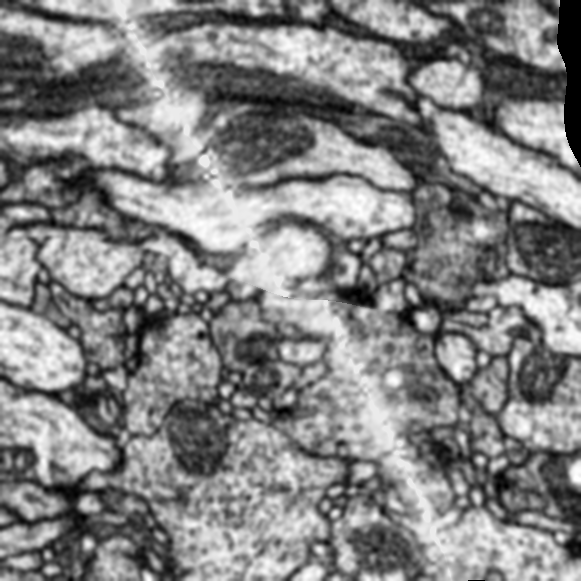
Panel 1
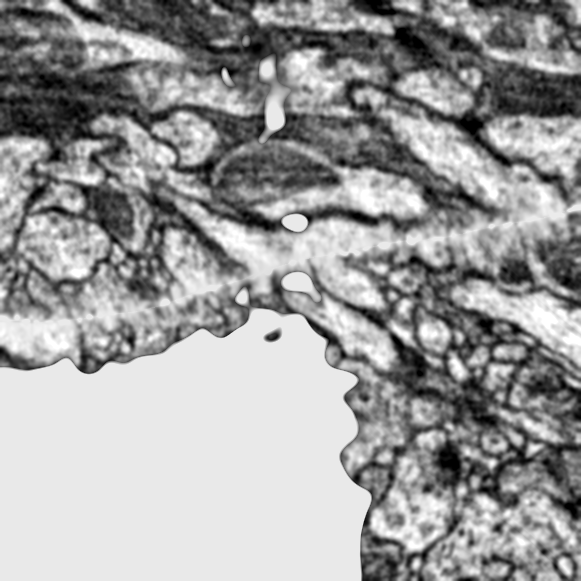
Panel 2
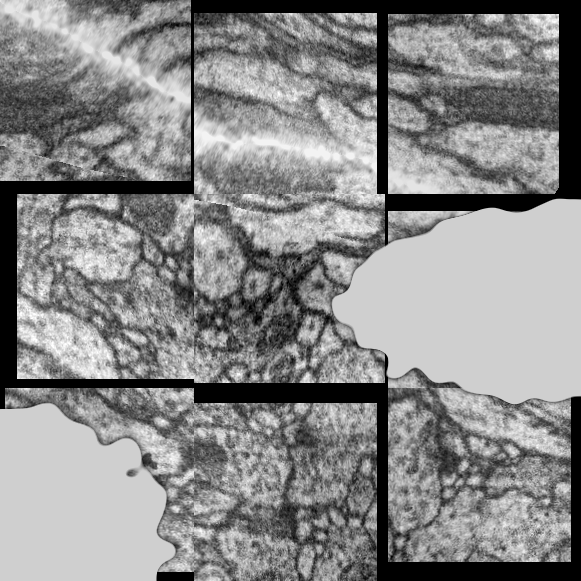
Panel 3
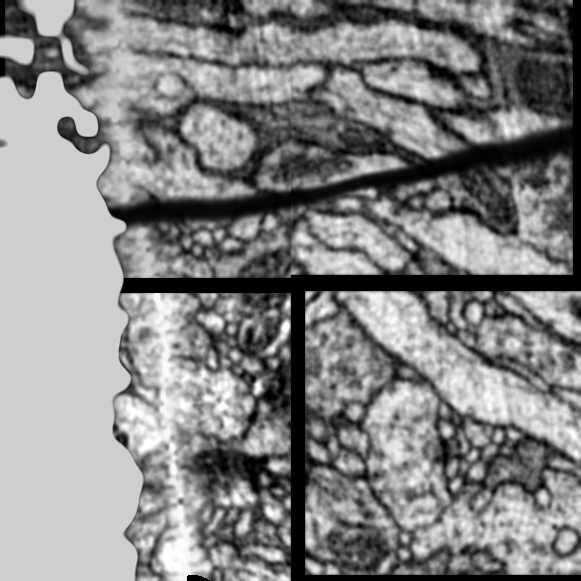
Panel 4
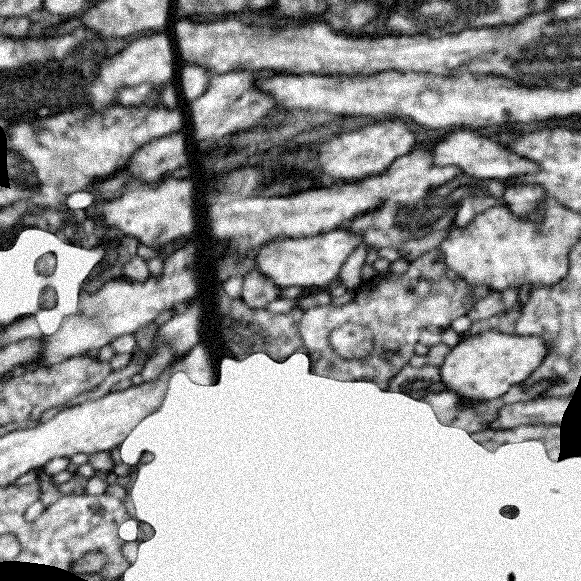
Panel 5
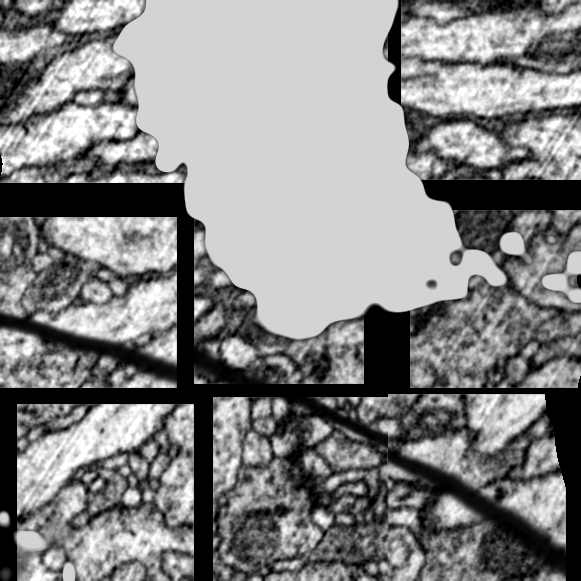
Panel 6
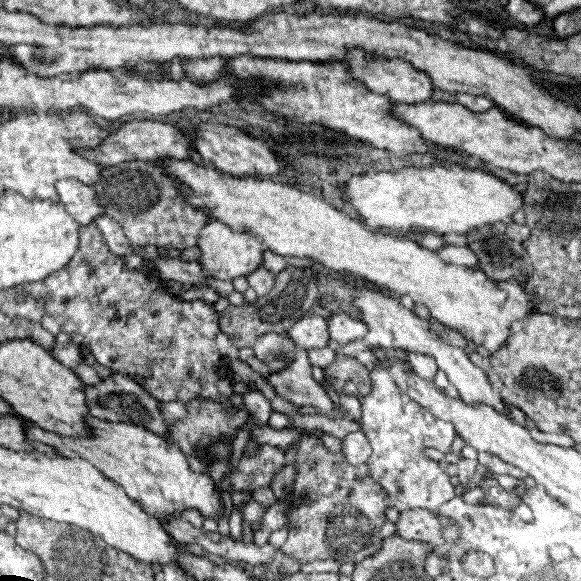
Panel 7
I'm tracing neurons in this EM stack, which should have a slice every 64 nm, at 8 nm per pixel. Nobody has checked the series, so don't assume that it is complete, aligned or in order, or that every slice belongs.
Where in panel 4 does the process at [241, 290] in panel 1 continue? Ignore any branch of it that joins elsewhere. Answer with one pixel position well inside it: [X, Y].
[248, 224]

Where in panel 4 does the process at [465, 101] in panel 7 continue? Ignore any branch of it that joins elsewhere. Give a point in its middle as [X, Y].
[476, 87]

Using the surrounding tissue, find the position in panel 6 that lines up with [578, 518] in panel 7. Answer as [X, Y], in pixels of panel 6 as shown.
[31, 519]

